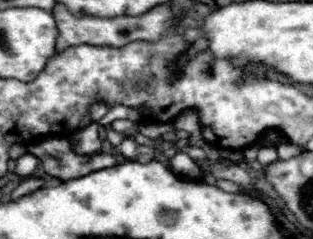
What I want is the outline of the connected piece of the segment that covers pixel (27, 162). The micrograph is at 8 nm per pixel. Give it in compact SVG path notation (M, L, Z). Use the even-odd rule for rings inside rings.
M24 154L22 158L16 160L16 174L22 178L28 178L30 174L34 174L36 166L38 166L38 158L34 158L32 154Z

